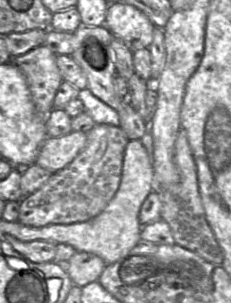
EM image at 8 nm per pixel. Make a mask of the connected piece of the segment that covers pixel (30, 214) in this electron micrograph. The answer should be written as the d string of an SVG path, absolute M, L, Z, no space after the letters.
M96 124L86 132L86 144L64 168L19 201L18 222L31 227L85 222L100 214L120 184L124 151L129 141L120 126Z

